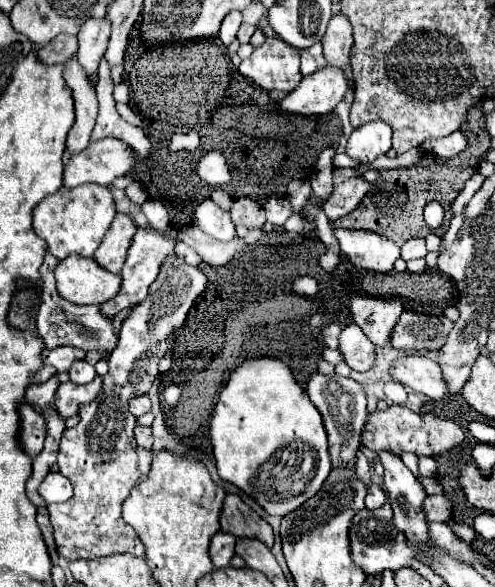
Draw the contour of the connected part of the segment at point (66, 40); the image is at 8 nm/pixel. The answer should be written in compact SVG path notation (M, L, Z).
M58 35L48 45L40 47L36 51L36 57L42 65L64 63L68 57L72 57L72 53L76 53L76 45L76 35Z

